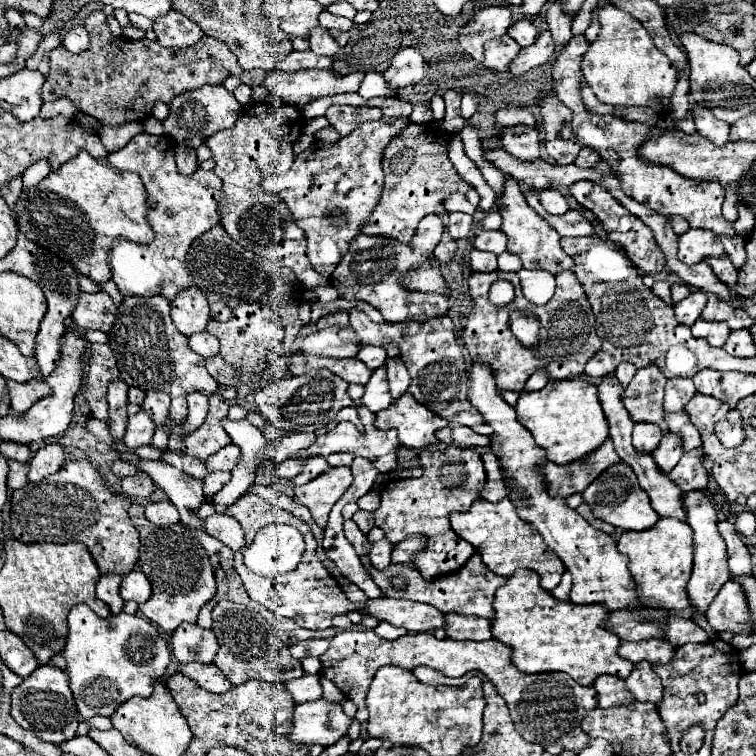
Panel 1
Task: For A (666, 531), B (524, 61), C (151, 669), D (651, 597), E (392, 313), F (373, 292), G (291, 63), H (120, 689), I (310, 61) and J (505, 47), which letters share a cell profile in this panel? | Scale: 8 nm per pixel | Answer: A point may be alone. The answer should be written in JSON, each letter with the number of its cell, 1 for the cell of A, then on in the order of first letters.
{"A":1,"B":2,"C":3,"D":1,"E":4,"F":4,"G":5,"H":3,"I":5,"J":6}

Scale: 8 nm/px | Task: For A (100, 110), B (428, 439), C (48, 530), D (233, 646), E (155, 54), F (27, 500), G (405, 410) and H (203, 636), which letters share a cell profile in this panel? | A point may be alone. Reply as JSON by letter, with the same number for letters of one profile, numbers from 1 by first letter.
{"A":1,"B":2,"C":3,"D":4,"E":1,"F":3,"G":2,"H":5}

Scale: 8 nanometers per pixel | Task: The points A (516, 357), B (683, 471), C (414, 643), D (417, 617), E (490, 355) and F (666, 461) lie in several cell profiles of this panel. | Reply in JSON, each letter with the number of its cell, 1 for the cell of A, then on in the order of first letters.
{"A":1,"B":2,"C":3,"D":4,"E":1,"F":5}

